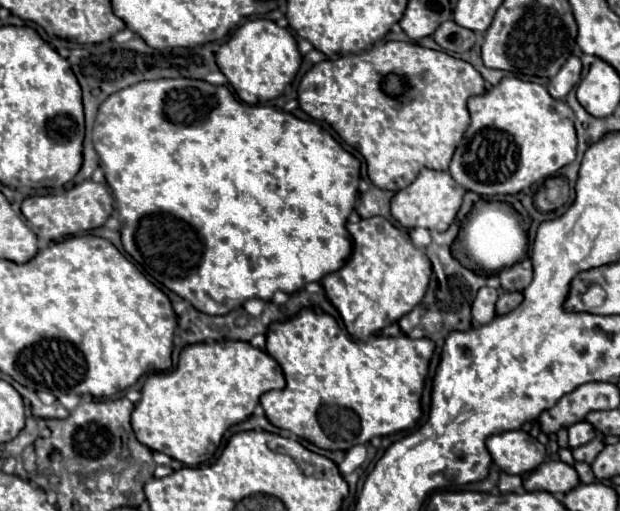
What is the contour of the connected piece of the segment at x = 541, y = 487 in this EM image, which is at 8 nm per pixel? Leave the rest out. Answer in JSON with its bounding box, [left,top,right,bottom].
[523,461,579,493]

